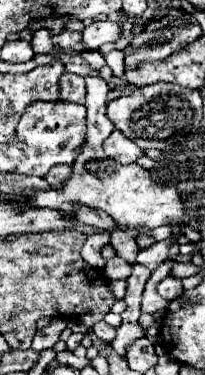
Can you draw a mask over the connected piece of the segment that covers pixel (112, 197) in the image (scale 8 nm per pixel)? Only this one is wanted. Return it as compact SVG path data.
M91 69L91 73L85 77L85 85L87 85L85 153L81 153L81 157L77 157L77 161L73 163L73 177L69 181L65 181L63 189L39 191L35 195L35 199L17 199L17 205L19 207L25 207L25 205L49 207L49 209L59 209L67 215L73 215L73 205L81 203L81 205L89 205L95 209L103 209L105 213L109 213L113 217L117 227L123 227L133 237L137 237L139 233L149 233L155 227L169 225L171 239L177 241L183 235L183 227L187 225L185 219L189 217L185 197L175 187L157 183L151 177L151 173L137 163L117 165L117 161L103 161L105 153L103 153L101 145L103 145L105 137L109 137L109 133L113 131L113 123L105 115L109 85L105 83L105 79L99 75L97 69Z

